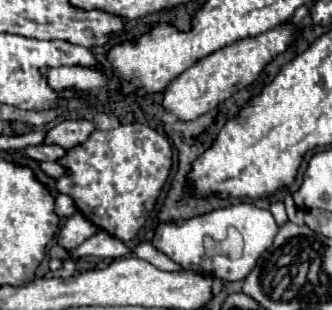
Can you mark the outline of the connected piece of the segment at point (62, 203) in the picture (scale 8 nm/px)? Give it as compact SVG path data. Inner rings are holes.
M58 195L58 197L56 197L54 213L56 213L60 219L70 217L74 211L76 211L76 205L74 205L74 201L72 201L68 195Z

